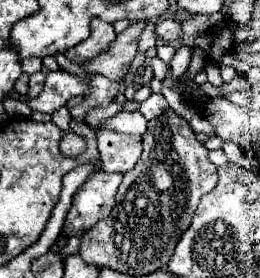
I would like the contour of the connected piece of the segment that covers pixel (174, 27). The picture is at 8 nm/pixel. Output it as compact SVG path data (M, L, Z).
M164 19L158 27L156 27L156 37L172 43L172 41L178 41L182 39L182 27L180 23L172 21L172 19Z

